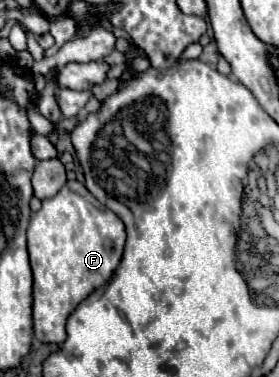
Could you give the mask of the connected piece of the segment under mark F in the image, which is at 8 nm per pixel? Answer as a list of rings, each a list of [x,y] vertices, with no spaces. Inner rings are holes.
[[[67,181],[63,189],[49,199],[43,199],[41,209],[31,217],[27,229],[27,249],[33,269],[33,333],[43,343],[63,343],[65,323],[73,309],[95,289],[105,285],[117,269],[125,245],[125,225],[107,207],[103,207],[85,185],[79,181]]]

